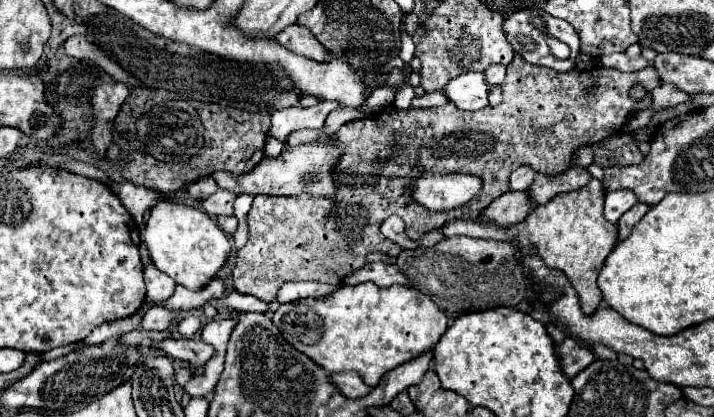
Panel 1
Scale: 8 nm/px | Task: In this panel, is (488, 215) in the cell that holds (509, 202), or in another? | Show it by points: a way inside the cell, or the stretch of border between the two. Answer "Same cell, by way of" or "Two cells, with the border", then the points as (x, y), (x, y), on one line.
Same cell, by way of (498, 208)

